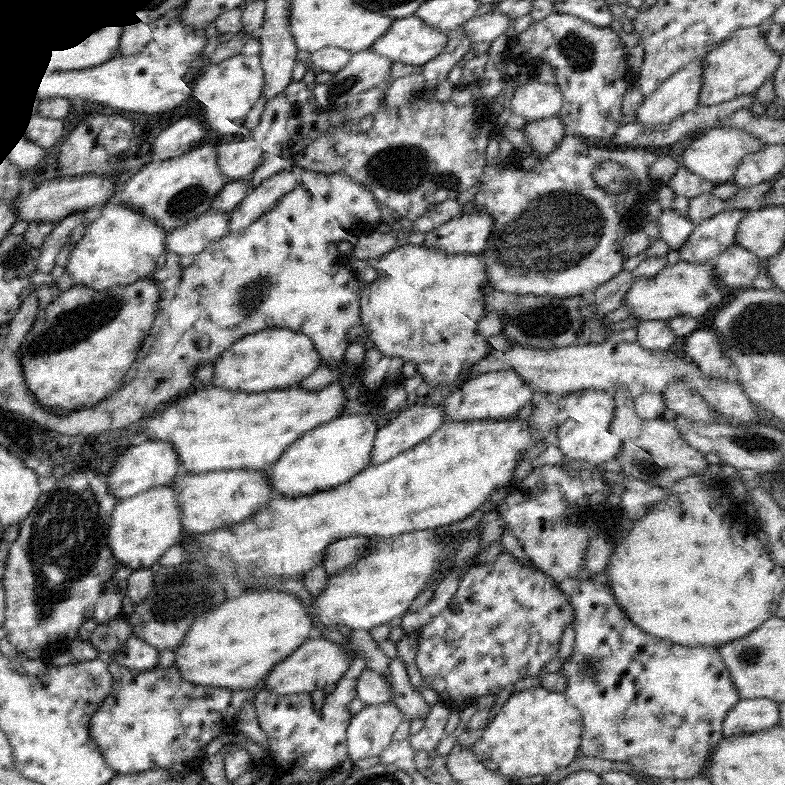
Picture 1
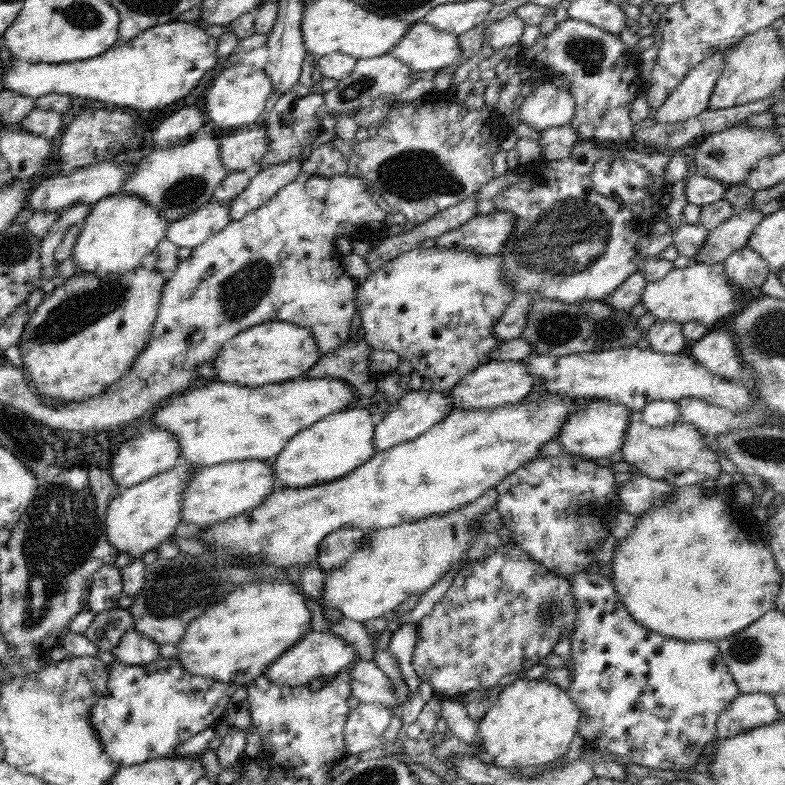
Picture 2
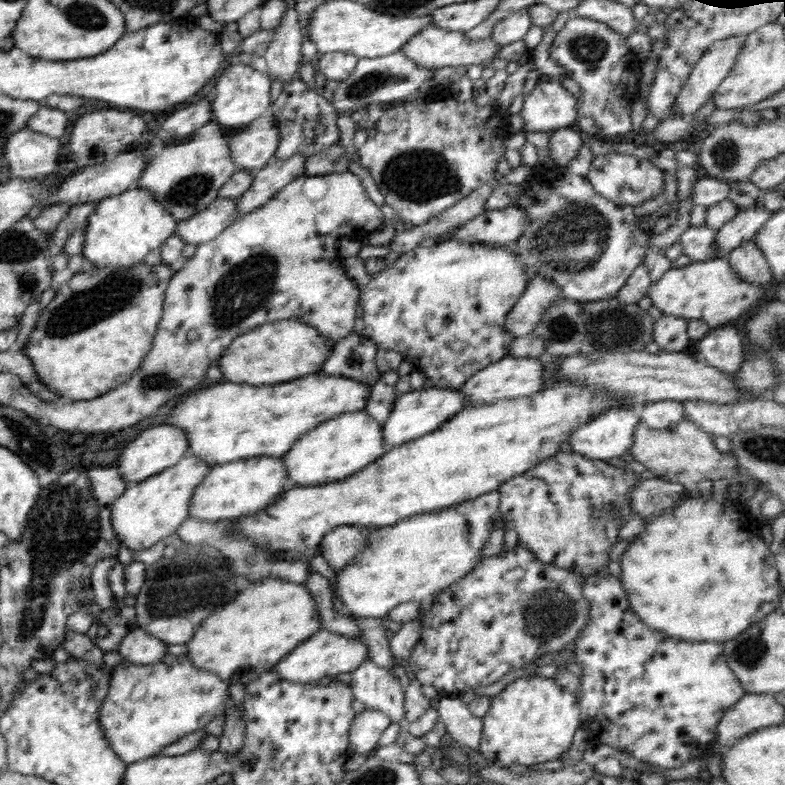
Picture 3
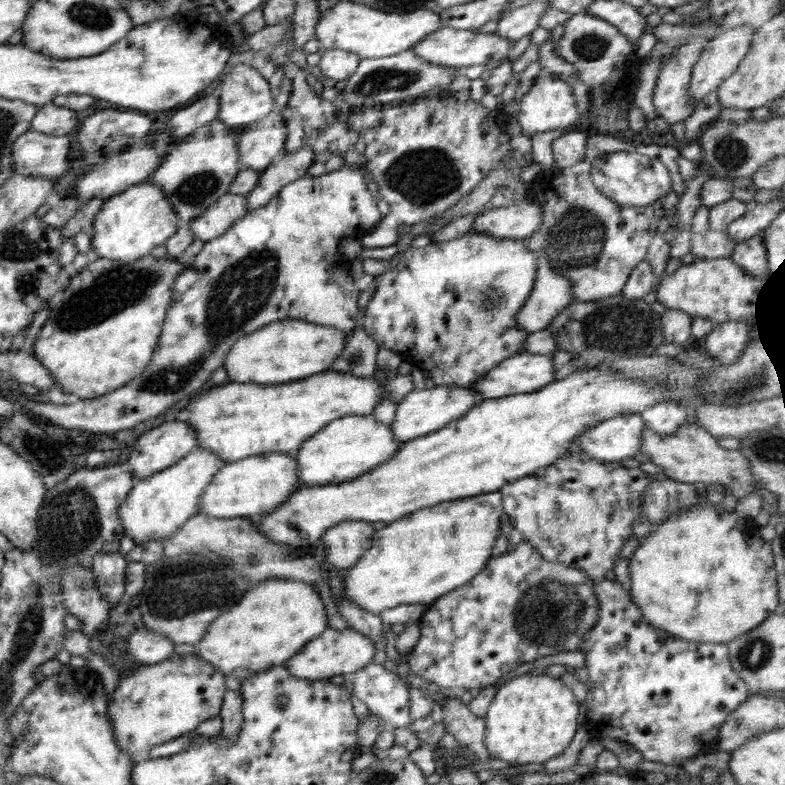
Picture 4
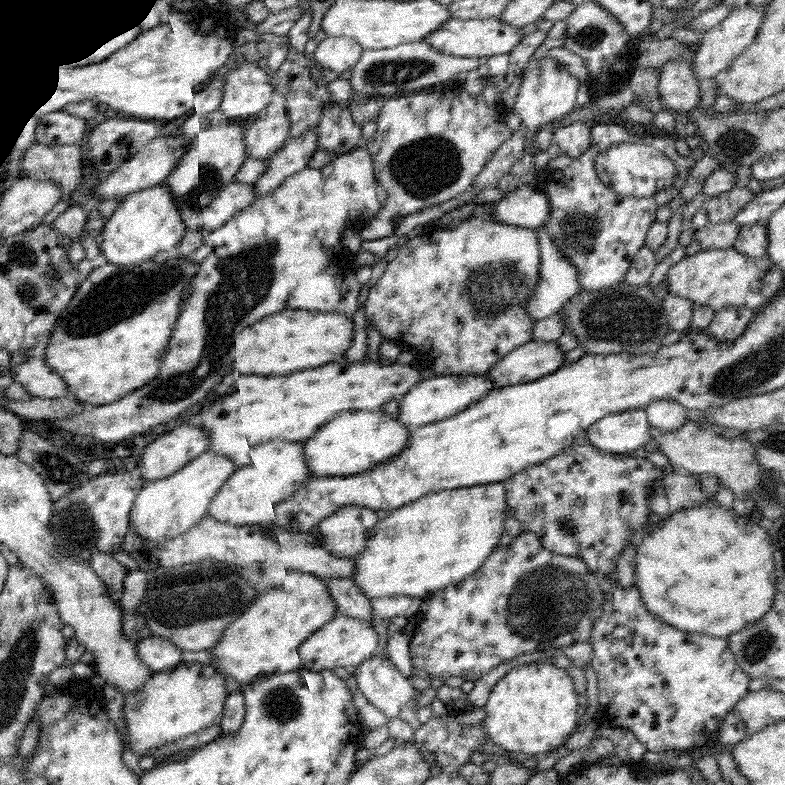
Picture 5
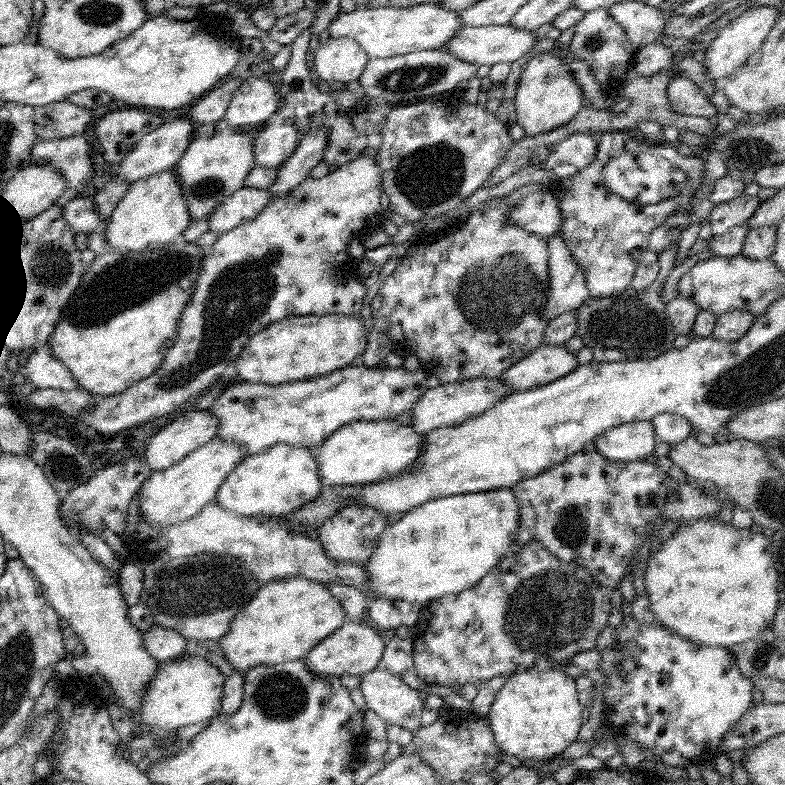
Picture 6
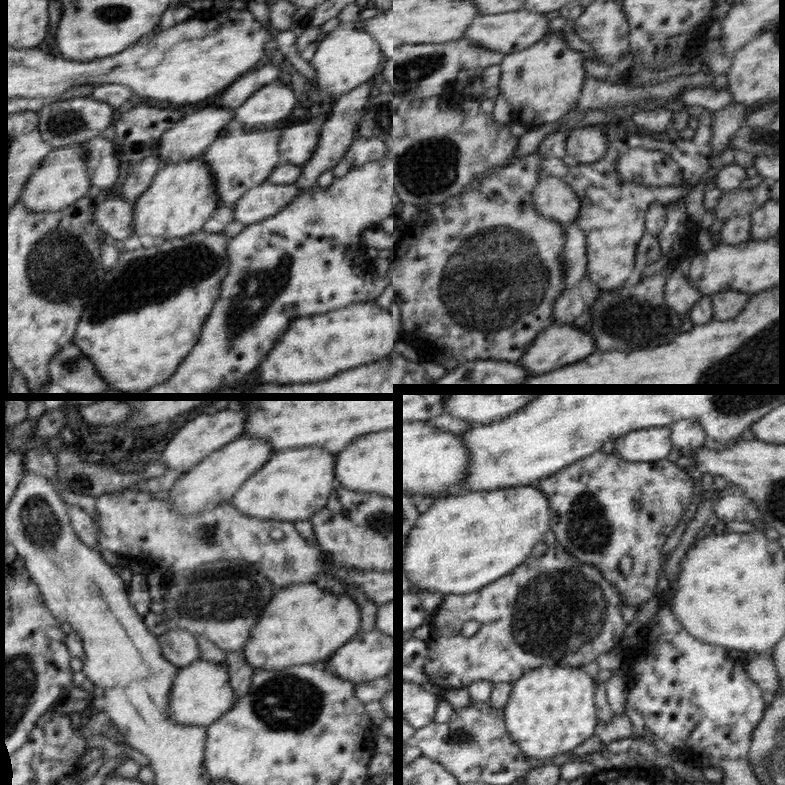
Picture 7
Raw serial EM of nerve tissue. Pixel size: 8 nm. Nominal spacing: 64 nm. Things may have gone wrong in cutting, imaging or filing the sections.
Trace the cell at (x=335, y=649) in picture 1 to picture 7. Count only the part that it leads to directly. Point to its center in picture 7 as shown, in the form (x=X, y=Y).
(x=368, y=656)

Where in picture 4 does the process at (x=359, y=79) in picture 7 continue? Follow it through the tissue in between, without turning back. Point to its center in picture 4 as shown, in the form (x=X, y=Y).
(x=338, y=65)

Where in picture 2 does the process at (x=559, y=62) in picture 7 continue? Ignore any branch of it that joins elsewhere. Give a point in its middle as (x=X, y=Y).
(x=546, y=107)

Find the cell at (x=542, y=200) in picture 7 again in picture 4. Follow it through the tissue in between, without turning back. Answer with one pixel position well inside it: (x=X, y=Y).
(x=523, y=219)

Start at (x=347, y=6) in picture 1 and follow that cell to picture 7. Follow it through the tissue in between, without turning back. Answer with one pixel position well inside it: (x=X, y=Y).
(x=429, y=17)

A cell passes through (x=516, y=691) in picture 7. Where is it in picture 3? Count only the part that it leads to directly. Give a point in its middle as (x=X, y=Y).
(x=532, y=721)

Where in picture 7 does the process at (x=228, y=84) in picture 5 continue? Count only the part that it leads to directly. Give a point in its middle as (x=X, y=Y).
(x=266, y=110)

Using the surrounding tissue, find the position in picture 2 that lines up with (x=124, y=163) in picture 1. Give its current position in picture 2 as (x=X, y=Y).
(x=117, y=157)

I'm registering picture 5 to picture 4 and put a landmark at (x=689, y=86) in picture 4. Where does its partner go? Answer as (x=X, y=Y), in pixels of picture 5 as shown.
(x=687, y=77)

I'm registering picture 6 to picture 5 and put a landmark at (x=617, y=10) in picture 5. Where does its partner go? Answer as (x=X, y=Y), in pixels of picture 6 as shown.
(x=619, y=19)

